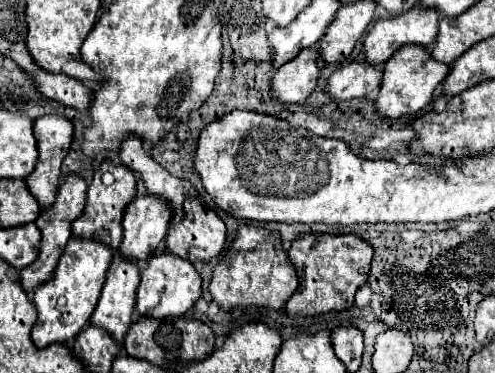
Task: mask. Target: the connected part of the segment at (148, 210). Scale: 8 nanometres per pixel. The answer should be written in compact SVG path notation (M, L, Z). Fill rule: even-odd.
M135 197L123 215L123 241L119 255L127 261L147 261L167 233L171 207L155 197Z

